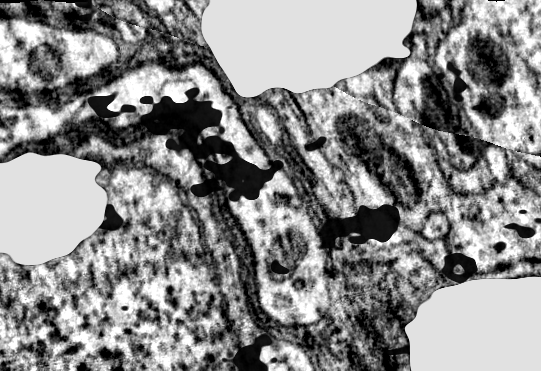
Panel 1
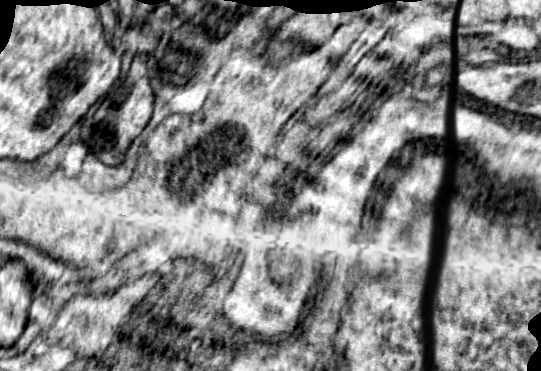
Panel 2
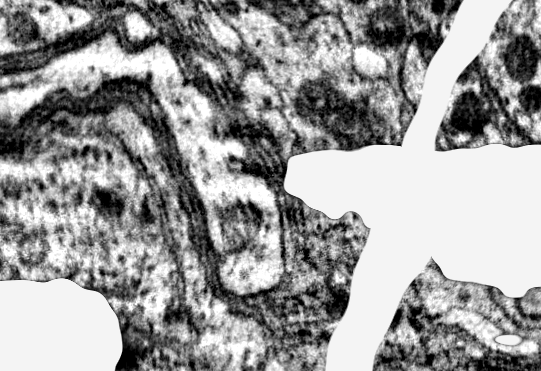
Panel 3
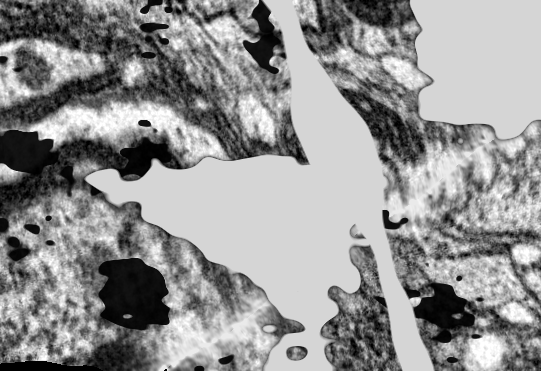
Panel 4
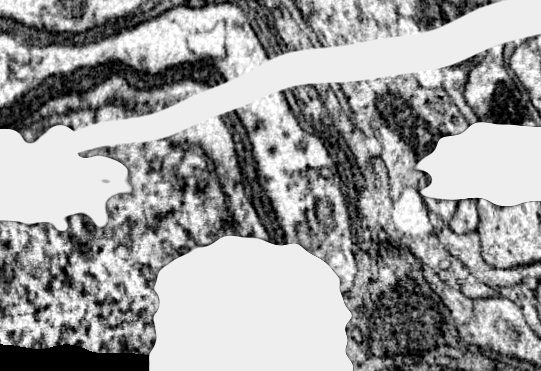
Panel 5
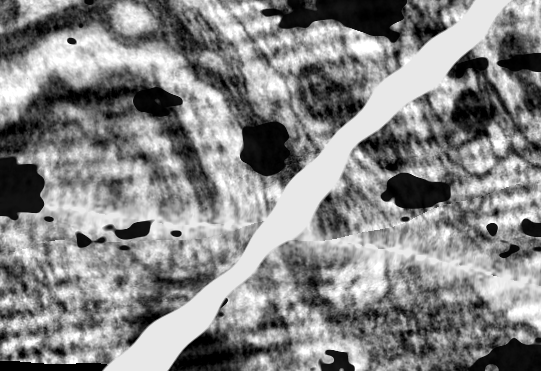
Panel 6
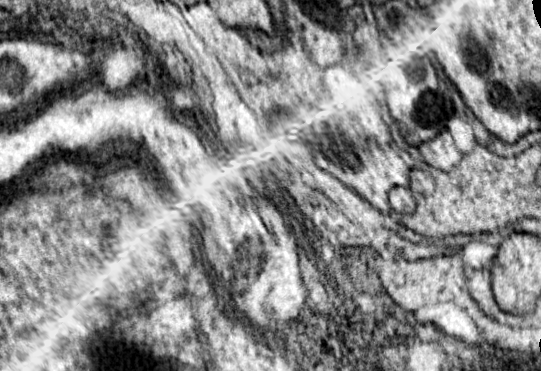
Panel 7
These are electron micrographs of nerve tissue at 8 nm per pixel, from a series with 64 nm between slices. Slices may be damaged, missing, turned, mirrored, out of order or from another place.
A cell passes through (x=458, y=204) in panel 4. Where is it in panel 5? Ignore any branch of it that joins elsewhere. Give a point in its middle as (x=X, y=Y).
(x=466, y=217)

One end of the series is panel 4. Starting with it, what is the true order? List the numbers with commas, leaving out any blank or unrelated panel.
4, 7, 6, 3, 2, 1, 5

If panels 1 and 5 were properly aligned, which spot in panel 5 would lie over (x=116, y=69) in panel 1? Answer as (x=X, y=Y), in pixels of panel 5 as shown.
(x=145, y=14)

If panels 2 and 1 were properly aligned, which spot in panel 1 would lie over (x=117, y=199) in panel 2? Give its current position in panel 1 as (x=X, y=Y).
(x=461, y=205)

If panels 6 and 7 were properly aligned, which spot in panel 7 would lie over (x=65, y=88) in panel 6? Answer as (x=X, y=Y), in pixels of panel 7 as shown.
(x=60, y=147)

